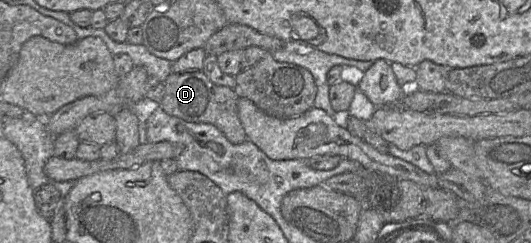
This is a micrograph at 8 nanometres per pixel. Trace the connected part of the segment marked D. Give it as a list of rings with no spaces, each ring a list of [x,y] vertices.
[[[202,70],[172,72],[164,81],[164,85],[165,93],[160,106],[167,114],[187,122],[212,124],[233,144],[240,144],[247,140],[238,116],[239,96],[234,89],[214,84]]]

